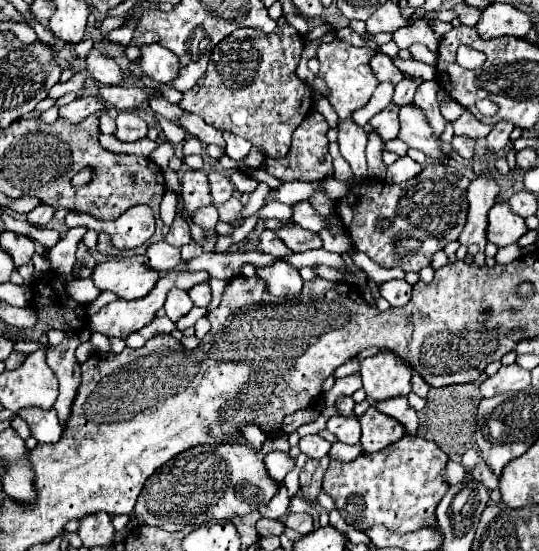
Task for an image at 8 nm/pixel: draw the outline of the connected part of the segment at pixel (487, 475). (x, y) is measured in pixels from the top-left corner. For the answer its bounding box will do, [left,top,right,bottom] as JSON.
[471,460,499,490]

